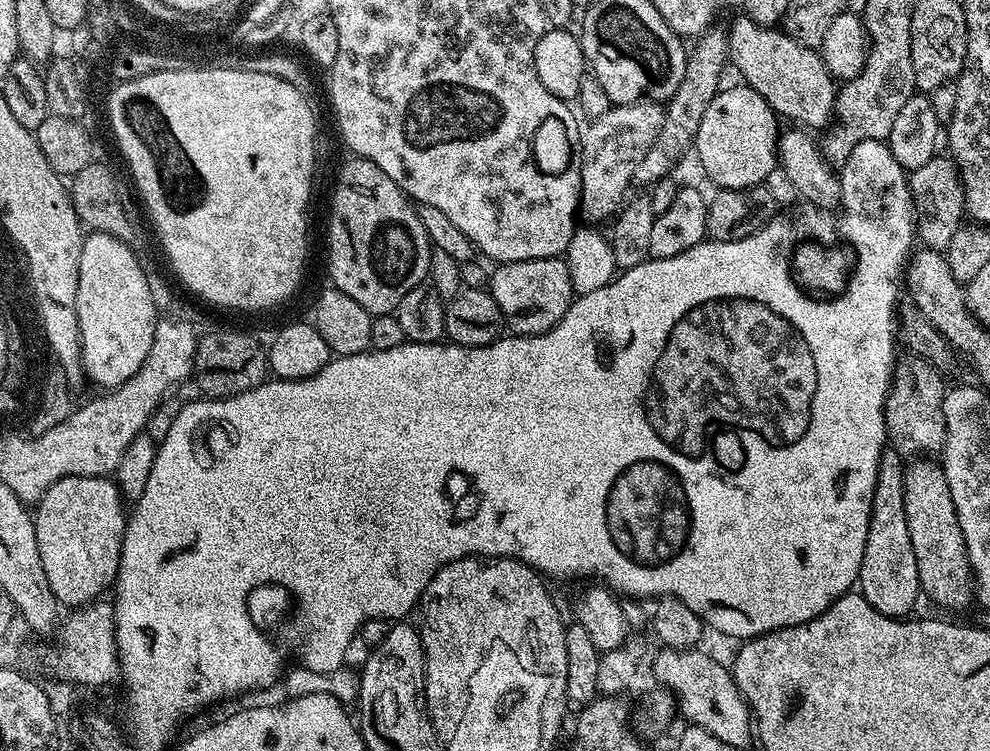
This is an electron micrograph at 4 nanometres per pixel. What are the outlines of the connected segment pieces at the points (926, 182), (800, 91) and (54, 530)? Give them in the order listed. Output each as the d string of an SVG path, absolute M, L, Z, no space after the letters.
M943 155L932 156L926 166L918 166L918 170L910 173L910 183L914 207L918 213L919 243L936 252L947 253L950 238L954 238L954 234L958 234L958 230L965 223L966 209L960 169L957 168L955 160Z
M743 14L737 16L732 28L727 29L728 55L731 67L733 69L736 67L744 75L743 83L749 88L758 90L758 94L762 94L762 98L766 98L766 102L772 107L772 111L776 113L777 117L784 119L785 116L786 119L792 120L788 122L795 122L808 130L820 127L823 129L833 119L836 111L838 84L828 73L828 68L820 57L819 51L802 46L779 27L759 24Z
M64 476L54 482L54 486L50 486L50 490L46 490L46 494L35 505L34 519L42 570L46 570L46 582L50 582L57 605L69 604L69 609L79 609L103 597L104 591L107 588L109 591L115 585L126 523L126 500L115 479L106 476Z

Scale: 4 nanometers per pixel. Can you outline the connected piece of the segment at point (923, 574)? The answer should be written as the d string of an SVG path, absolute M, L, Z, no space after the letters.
M916 458L905 467L904 485L906 486L906 526L910 526L910 546L914 546L914 558L918 562L918 578L920 579L920 591L925 597L929 596L940 608L949 608L952 612L960 612L974 604L974 577L972 563L966 550L966 538L962 536L962 526L958 526L958 510L954 510L954 498L950 494L950 482L946 482L946 474L939 463L932 464L926 458Z

